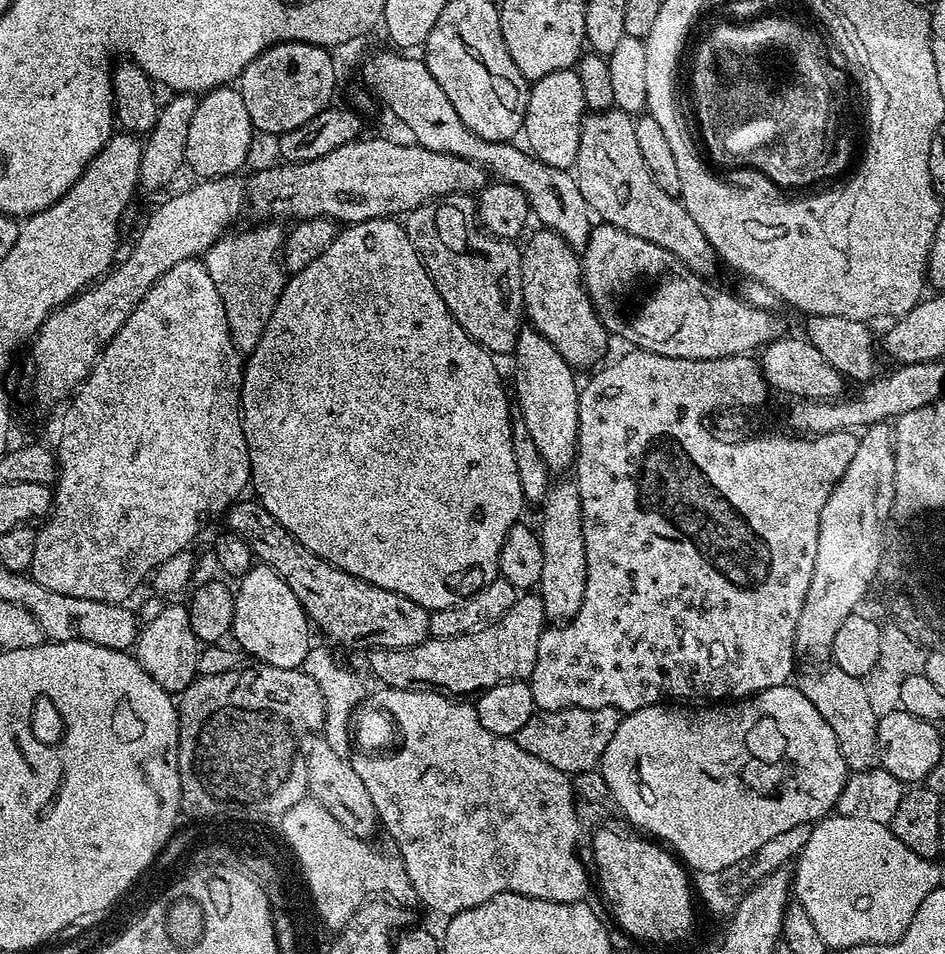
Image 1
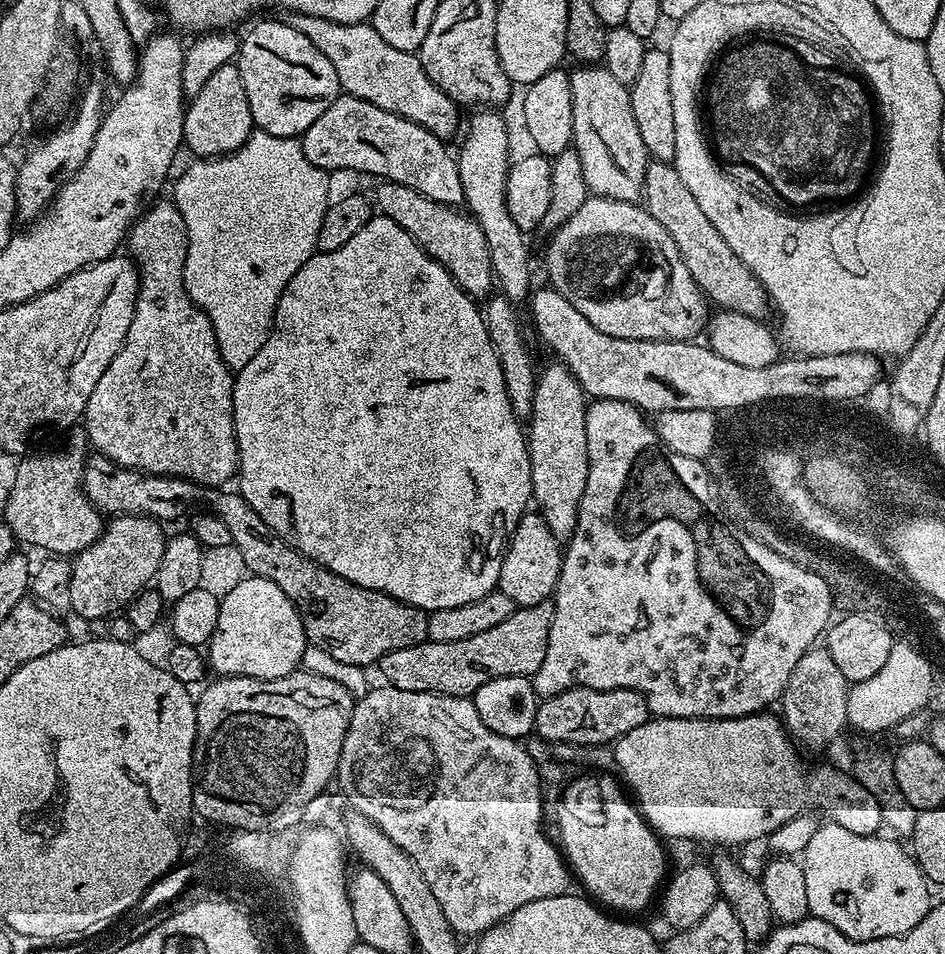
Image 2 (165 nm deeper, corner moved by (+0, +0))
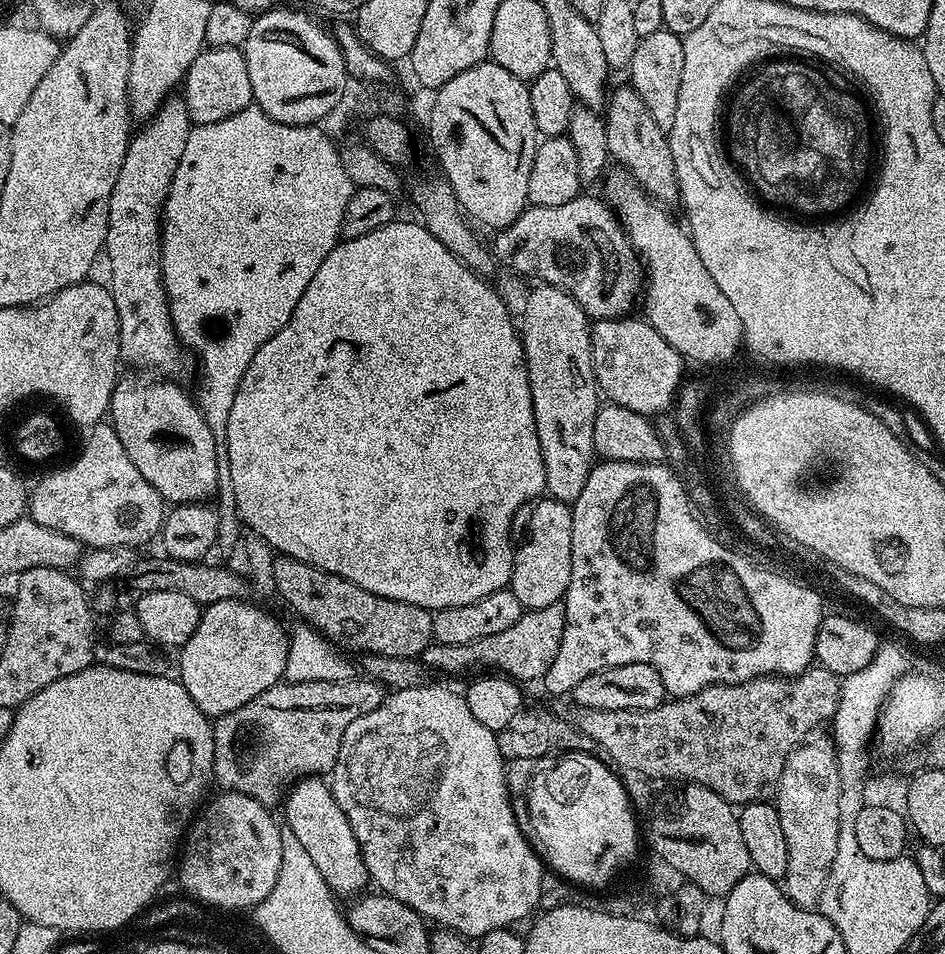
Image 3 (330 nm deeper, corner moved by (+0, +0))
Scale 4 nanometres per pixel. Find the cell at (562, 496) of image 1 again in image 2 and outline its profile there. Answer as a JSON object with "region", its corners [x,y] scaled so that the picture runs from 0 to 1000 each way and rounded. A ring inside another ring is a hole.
{"region":[[[583,379],[570,387],[561,443],[557,449],[561,476],[563,524],[571,541],[578,543],[582,560],[594,568],[607,560],[612,530],[620,514],[622,473],[620,472],[620,434],[622,423],[616,405],[598,382]]]}

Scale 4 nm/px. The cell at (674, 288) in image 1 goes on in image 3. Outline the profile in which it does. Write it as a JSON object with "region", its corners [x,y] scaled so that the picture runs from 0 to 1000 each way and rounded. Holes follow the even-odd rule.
{"region":[[[621,203],[608,205],[603,212],[595,212],[595,216],[560,216],[554,219],[554,222],[547,229],[538,239],[530,239],[524,244],[525,256],[523,255],[523,267],[530,278],[539,277],[546,285],[551,285],[552,288],[559,289],[564,285],[568,290],[568,295],[581,298],[587,302],[594,302],[599,308],[603,308],[603,312],[607,312],[607,317],[612,317],[612,321],[616,321],[618,328],[628,336],[632,335],[650,335],[660,333],[666,330],[665,327],[669,322],[674,322],[675,311],[679,306],[679,274],[674,268],[669,255],[665,253],[665,247],[660,244],[660,238],[656,236],[656,232],[651,222],[639,213],[638,209]]]}

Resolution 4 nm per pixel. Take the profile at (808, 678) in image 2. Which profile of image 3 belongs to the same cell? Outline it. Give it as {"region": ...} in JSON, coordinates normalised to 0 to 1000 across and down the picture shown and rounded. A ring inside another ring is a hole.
{"region":[[[863,775],[852,776],[834,791],[819,835],[828,874],[832,878],[832,916],[828,920],[828,930],[835,943],[852,954],[867,949],[883,895],[887,893],[889,869],[889,824],[884,782],[879,775]]]}

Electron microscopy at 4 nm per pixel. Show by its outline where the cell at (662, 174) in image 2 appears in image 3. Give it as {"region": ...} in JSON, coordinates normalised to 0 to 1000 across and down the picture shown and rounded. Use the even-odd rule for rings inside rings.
{"region":[[[667,90],[649,91],[641,105],[641,116],[638,118],[641,132],[641,153],[643,162],[652,168],[657,177],[666,180],[675,191],[675,195],[685,205],[689,205],[696,214],[714,215],[720,209],[720,196],[713,178],[713,161],[709,161],[709,153],[704,135],[692,128],[688,115],[684,115],[684,107]]]}

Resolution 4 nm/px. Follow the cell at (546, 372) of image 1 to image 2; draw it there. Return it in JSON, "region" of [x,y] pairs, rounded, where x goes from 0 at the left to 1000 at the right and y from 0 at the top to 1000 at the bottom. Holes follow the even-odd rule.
{"region":[[[508,115],[499,127],[494,127],[495,144],[485,158],[483,173],[489,187],[491,214],[494,221],[510,237],[514,258],[521,271],[521,288],[528,305],[543,319],[553,320],[564,305],[563,264],[559,261],[560,248],[540,229],[535,218],[535,187],[540,175],[538,168],[538,134],[525,115]]]}

